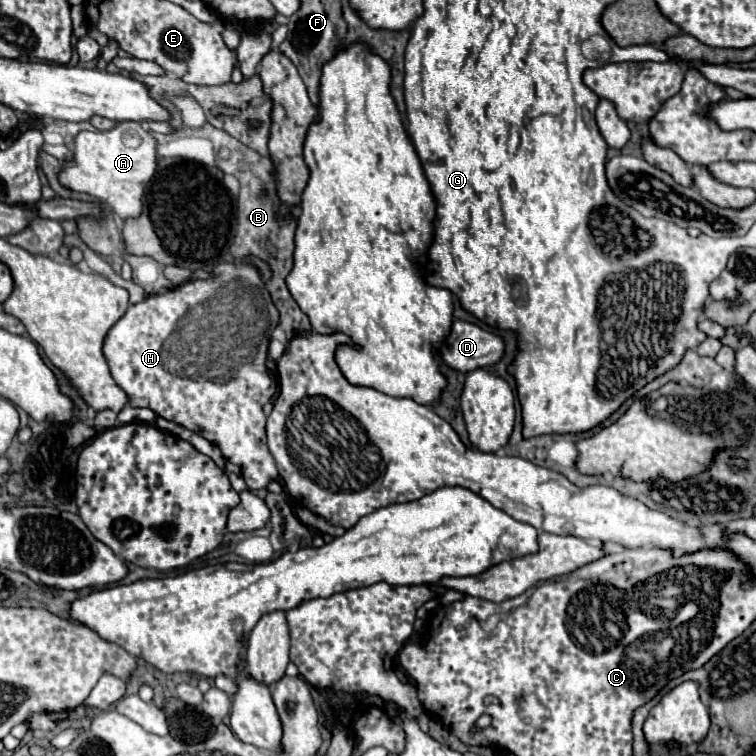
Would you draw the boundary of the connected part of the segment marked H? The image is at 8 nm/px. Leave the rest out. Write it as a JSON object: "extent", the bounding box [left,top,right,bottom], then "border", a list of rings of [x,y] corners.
{"extent":[104,259,278,489],"border":[[[240,259],[234,263],[222,263],[214,269],[214,275],[216,275],[216,279],[212,279],[212,281],[186,281],[186,283],[170,289],[164,295],[148,295],[144,301],[130,305],[126,315],[108,331],[108,337],[104,341],[104,355],[106,355],[106,361],[110,365],[110,373],[112,373],[114,381],[128,393],[130,403],[134,407],[150,407],[160,417],[164,417],[172,423],[178,423],[178,425],[202,435],[210,443],[218,445],[222,455],[230,463],[240,465],[242,477],[250,489],[264,489],[268,485],[268,481],[278,477],[274,457],[270,455],[270,451],[266,447],[266,415],[262,413],[262,405],[266,405],[272,399],[272,395],[276,393],[276,377],[270,371],[266,371],[264,363],[266,363],[266,349],[268,349],[270,333],[278,325],[278,311],[276,311],[276,307],[274,307],[274,303],[272,303],[272,299],[264,287],[264,281],[260,279],[258,271],[252,265],[242,263]]]}

